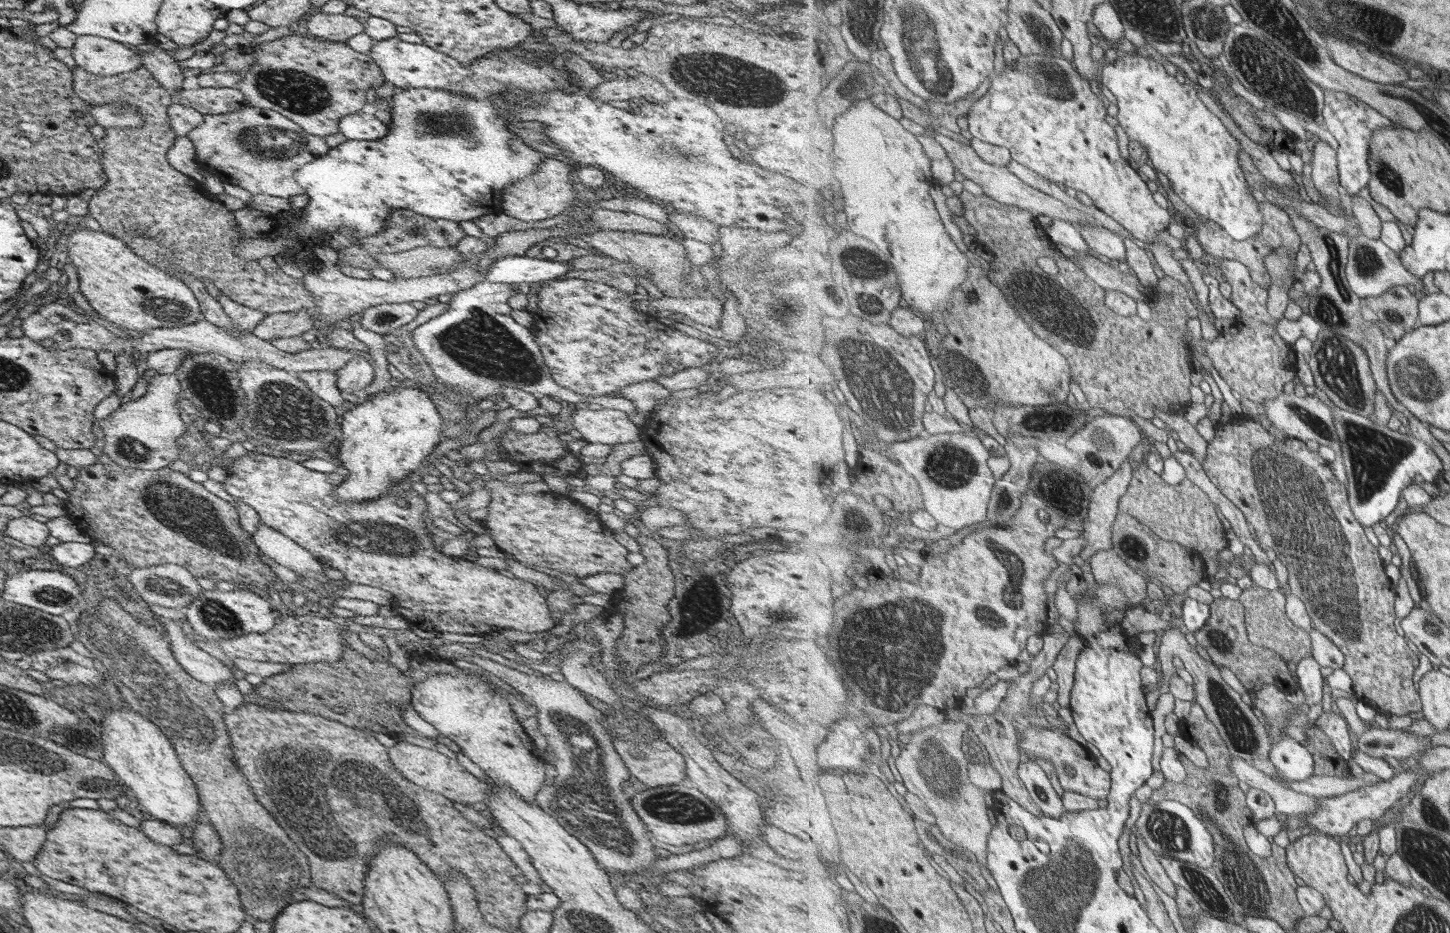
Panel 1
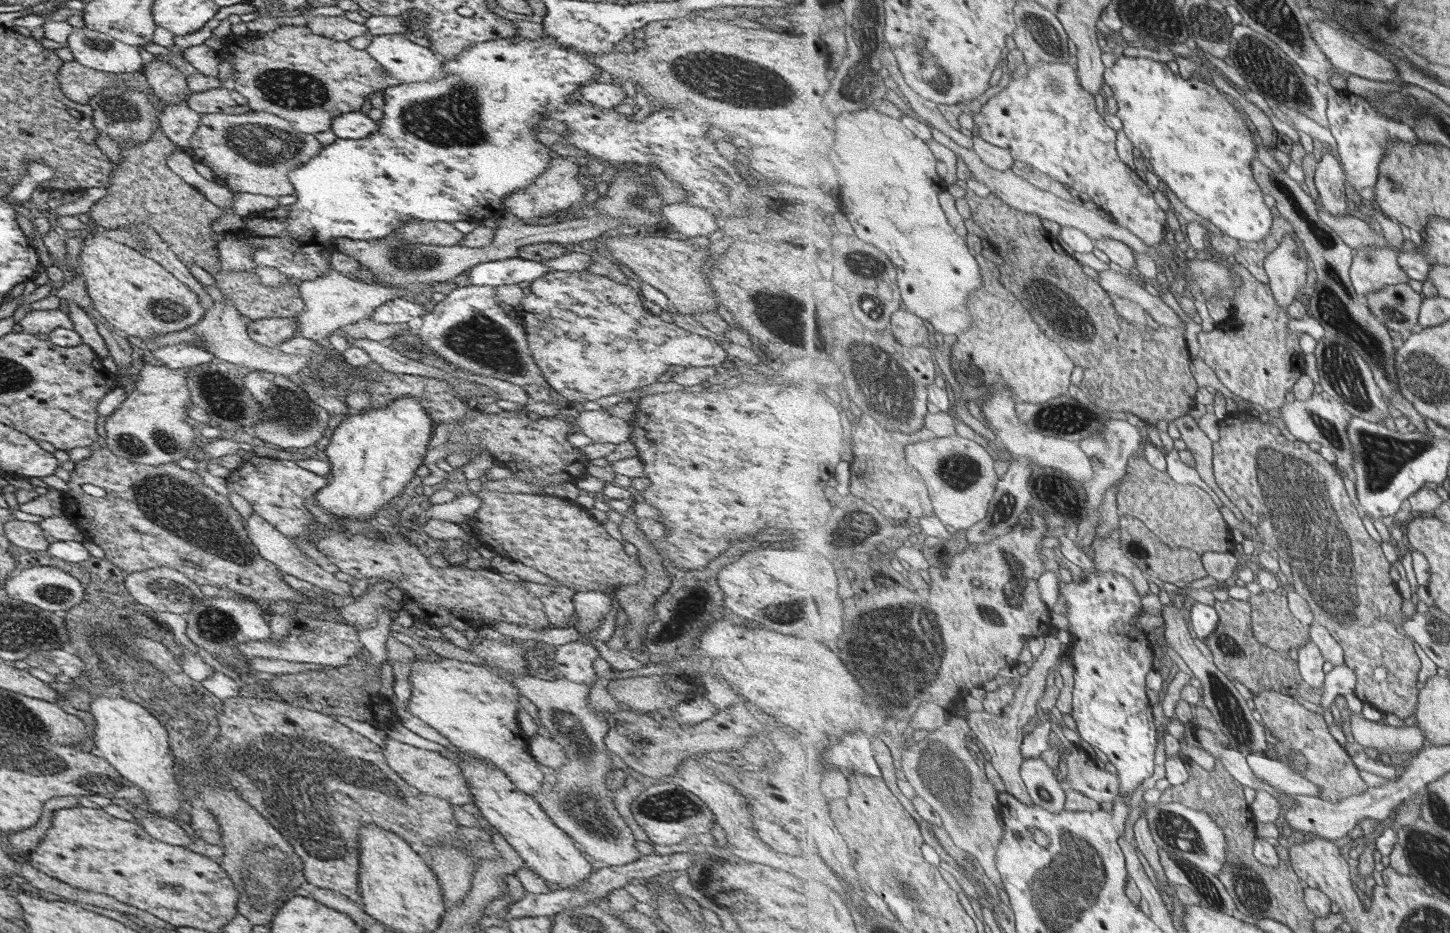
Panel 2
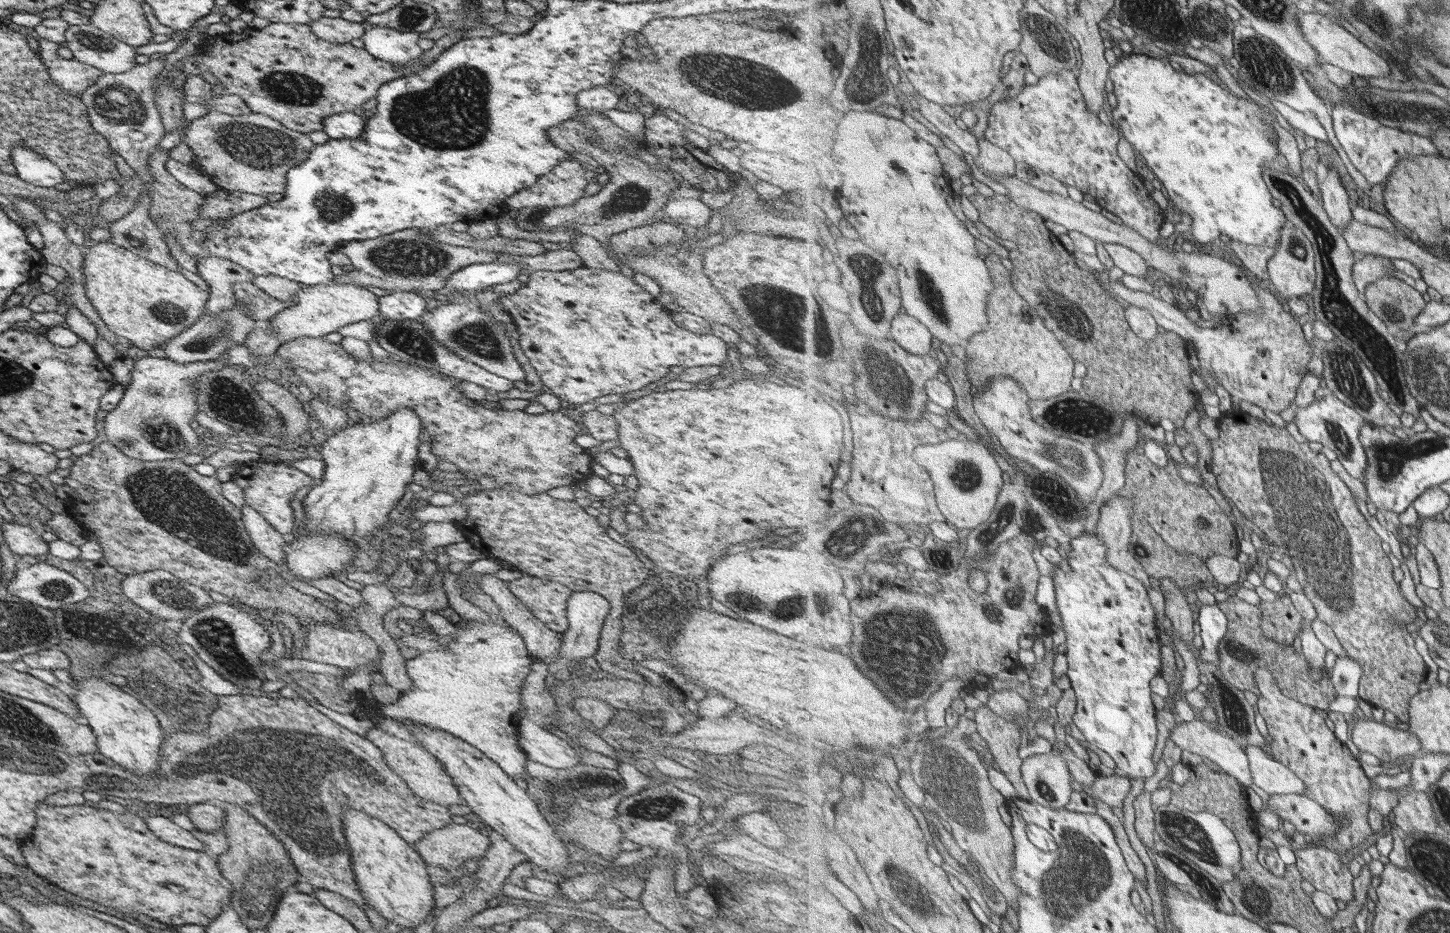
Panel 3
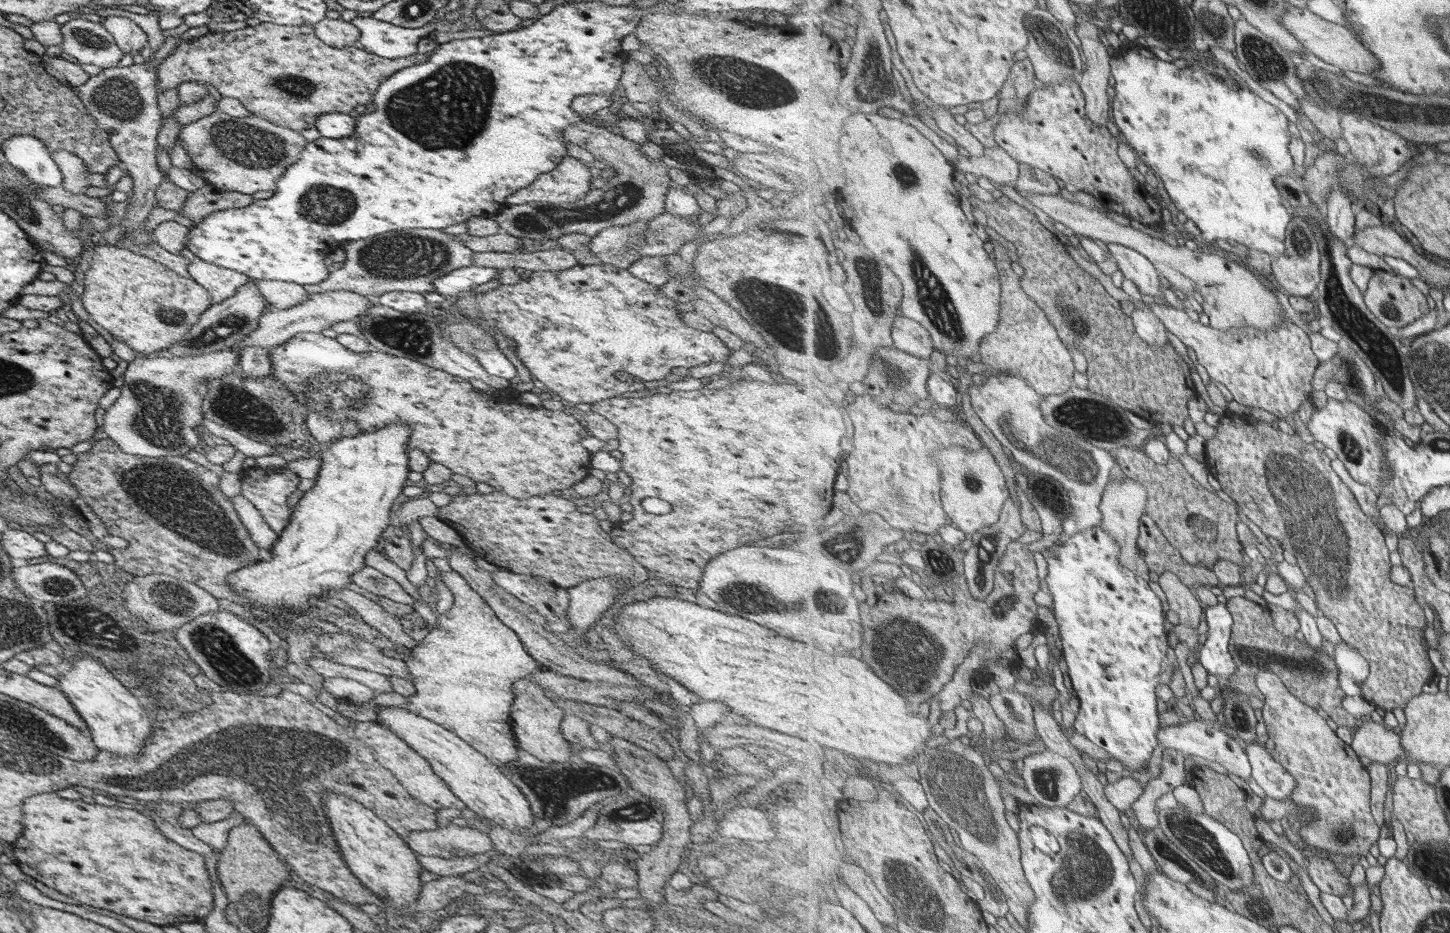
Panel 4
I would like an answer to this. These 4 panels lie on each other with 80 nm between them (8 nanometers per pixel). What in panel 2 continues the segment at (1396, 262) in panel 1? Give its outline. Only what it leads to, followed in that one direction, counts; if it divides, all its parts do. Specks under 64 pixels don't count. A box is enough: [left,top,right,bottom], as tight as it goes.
[1350,246,1410,298]

